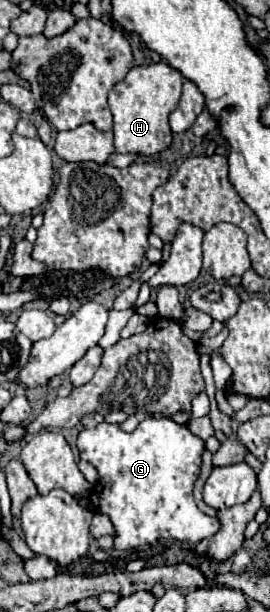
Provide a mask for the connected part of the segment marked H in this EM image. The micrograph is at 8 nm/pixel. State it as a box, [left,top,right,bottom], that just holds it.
[109,64,183,156]

